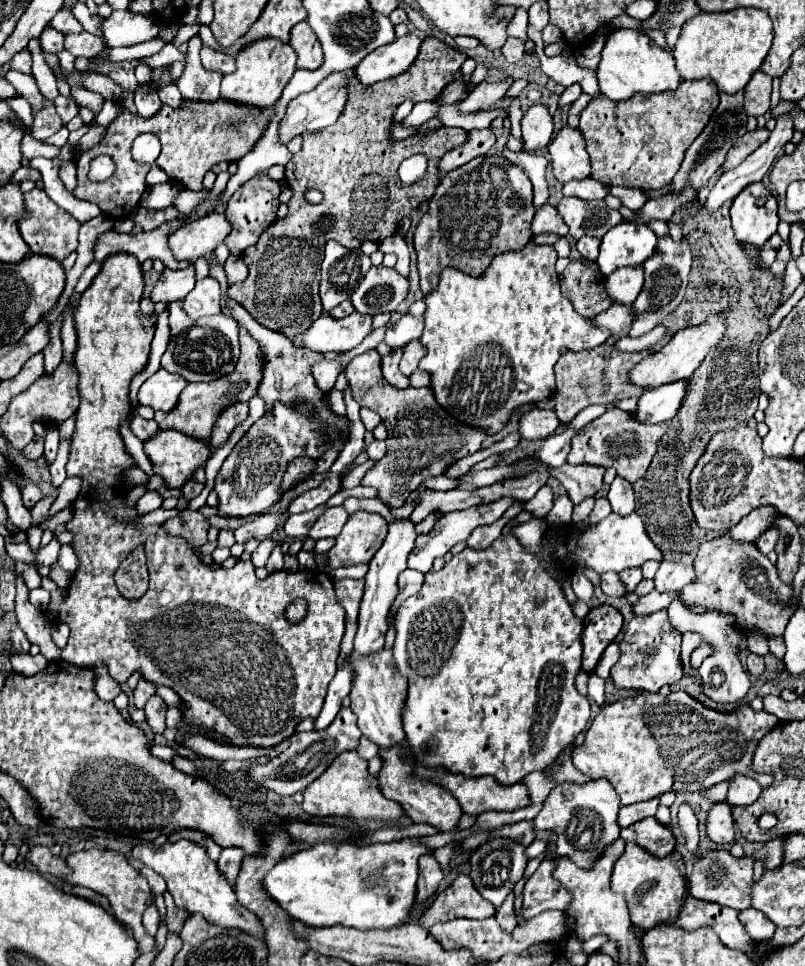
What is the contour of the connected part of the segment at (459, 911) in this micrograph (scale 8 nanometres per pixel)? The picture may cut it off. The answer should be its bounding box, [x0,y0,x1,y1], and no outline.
[420,875,494,929]

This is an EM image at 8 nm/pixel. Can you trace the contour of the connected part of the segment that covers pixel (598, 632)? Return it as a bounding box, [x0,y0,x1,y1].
[582,605,624,673]

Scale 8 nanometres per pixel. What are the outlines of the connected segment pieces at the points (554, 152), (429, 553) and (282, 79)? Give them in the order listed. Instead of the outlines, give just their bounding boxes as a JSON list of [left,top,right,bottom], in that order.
[[548,125,590,183],[408,497,514,573],[222,37,296,109]]

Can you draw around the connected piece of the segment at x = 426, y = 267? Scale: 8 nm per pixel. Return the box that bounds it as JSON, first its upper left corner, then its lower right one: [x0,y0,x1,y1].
[414,155,532,293]

